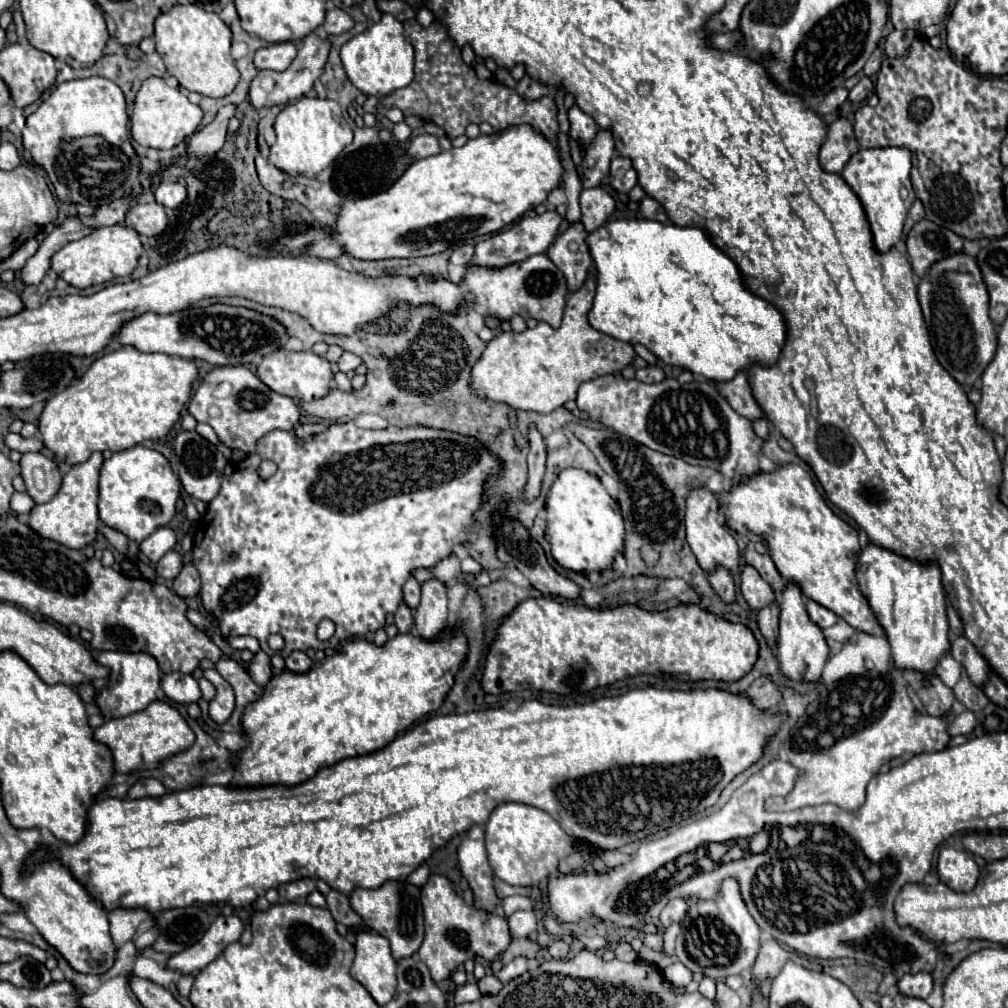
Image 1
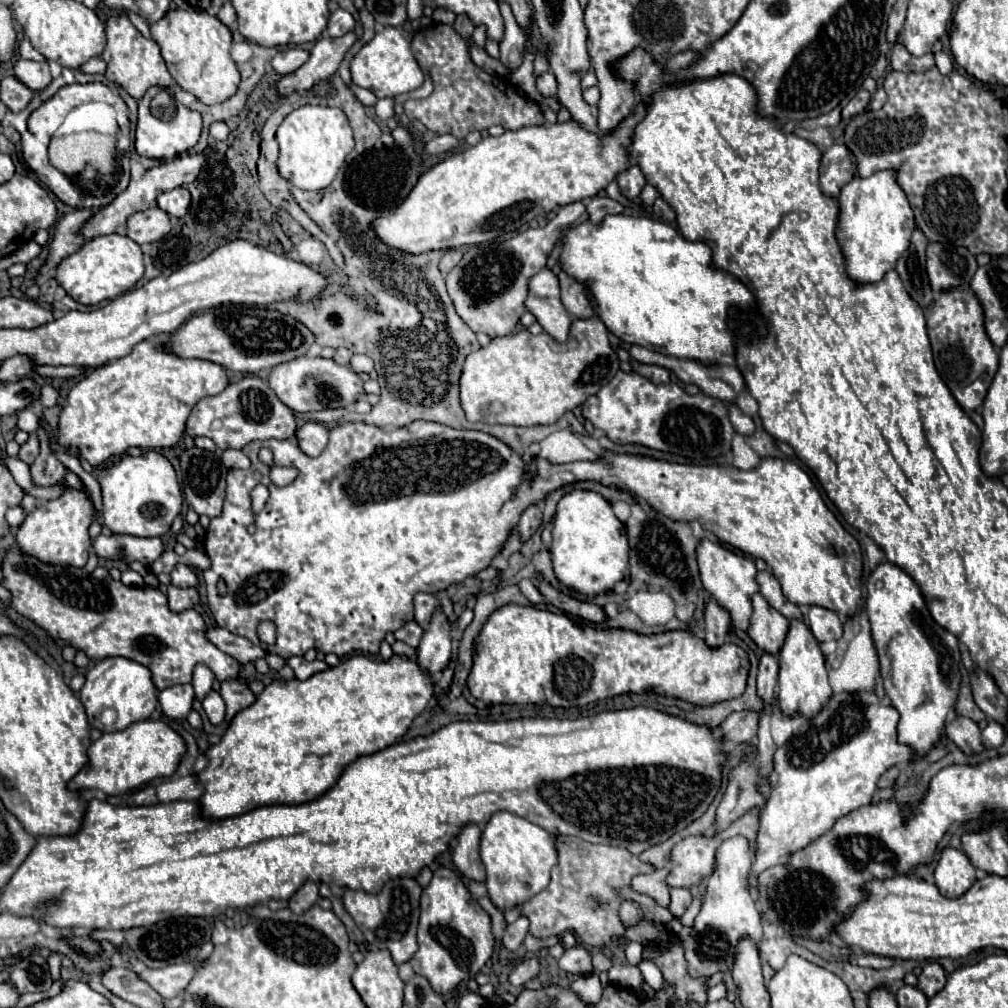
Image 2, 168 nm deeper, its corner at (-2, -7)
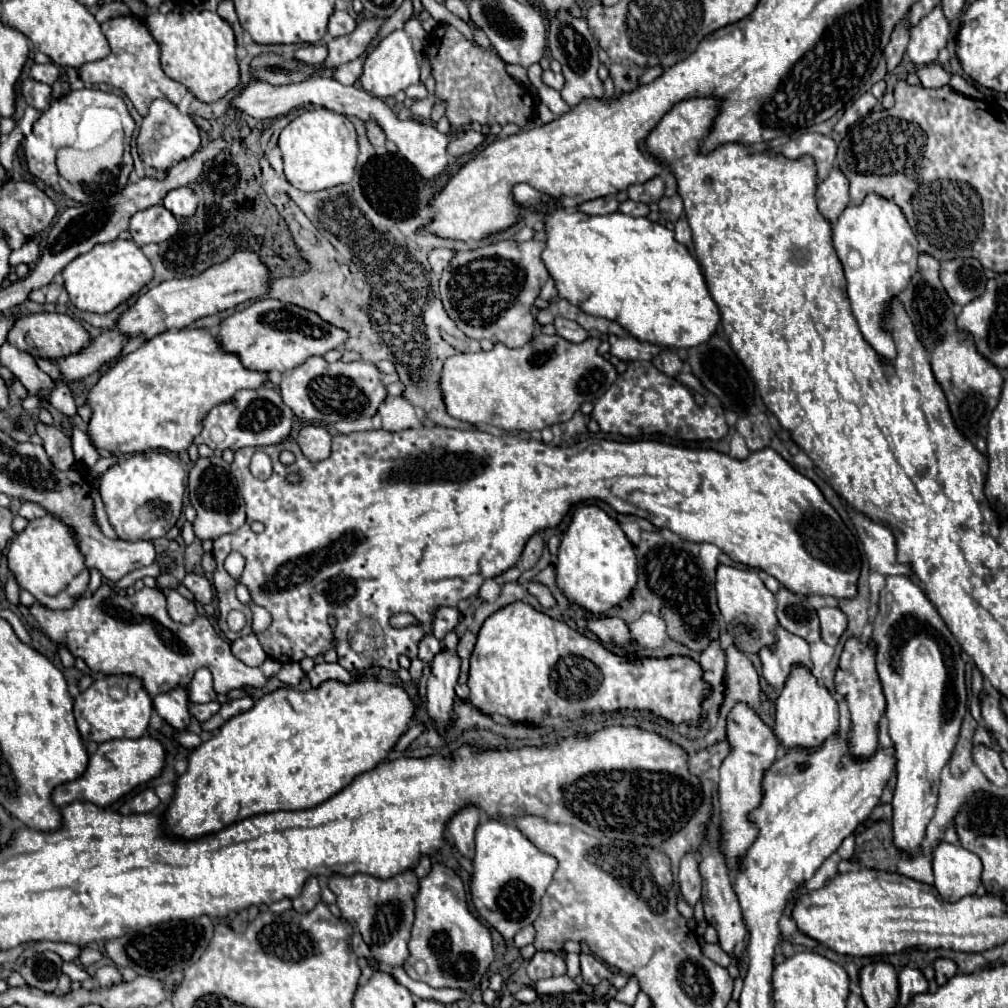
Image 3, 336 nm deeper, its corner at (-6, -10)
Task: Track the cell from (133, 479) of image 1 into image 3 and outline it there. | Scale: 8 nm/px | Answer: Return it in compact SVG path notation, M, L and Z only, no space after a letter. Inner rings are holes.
M141 452L113 464L99 478L99 494L111 526L121 540L155 540L167 534L181 516L185 472L165 452Z

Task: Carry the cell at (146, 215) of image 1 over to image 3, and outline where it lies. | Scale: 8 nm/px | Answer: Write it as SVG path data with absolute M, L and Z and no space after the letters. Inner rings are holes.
M151 206L147 210L141 210L133 214L131 218L131 238L135 244L145 246L145 244L159 244L175 236L179 224L175 216L165 208L165 206Z

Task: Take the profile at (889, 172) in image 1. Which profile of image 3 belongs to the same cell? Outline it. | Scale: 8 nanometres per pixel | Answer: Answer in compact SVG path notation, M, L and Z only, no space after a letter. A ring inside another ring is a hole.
M869 194L863 204L845 208L845 212L833 224L833 248L845 268L851 310L855 320L859 322L863 338L883 360L893 360L897 356L895 342L891 332L883 326L883 318L889 302L899 296L905 286L909 286L909 278L913 278L917 270L919 252L913 230L909 228L899 206L879 198L877 194ZM853 250L861 256L861 266L857 268L847 262Z

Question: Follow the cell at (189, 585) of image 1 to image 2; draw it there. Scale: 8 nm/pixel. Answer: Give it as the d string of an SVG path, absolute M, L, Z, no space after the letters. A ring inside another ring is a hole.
M169 585L167 597L169 597L169 607L171 607L173 611L185 611L185 609L191 609L193 605L199 603L199 593L197 593L195 587L181 589L181 587Z

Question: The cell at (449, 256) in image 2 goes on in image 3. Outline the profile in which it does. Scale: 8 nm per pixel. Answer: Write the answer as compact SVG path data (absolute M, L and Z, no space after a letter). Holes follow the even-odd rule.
M435 248L435 250L431 250L431 252L429 252L429 264L431 264L431 270L439 274L443 268L449 266L451 256L453 256L453 250L447 250L447 248Z

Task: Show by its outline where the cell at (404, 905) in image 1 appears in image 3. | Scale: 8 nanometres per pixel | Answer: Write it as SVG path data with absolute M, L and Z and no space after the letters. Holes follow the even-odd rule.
M405 870L387 880L369 874L353 874L353 876L333 874L329 878L329 888L337 896L341 916L361 932L365 944L371 948L371 954L379 964L387 964L391 968L403 966L403 962L409 956L407 942L415 918L413 898L417 892L417 882L419 880L413 870Z

